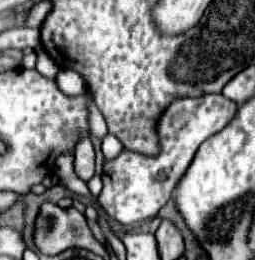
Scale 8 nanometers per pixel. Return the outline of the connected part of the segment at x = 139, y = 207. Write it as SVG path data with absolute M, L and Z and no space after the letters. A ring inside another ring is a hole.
M210 93L196 99L176 99L158 121L158 137L160 137L160 155L144 157L140 153L122 151L116 159L104 163L102 181L104 189L98 195L98 203L102 209L120 221L122 225L156 217L160 207L172 197L178 181L184 171L190 167L198 147L216 131L224 129L236 115L238 105L226 99L222 93Z

